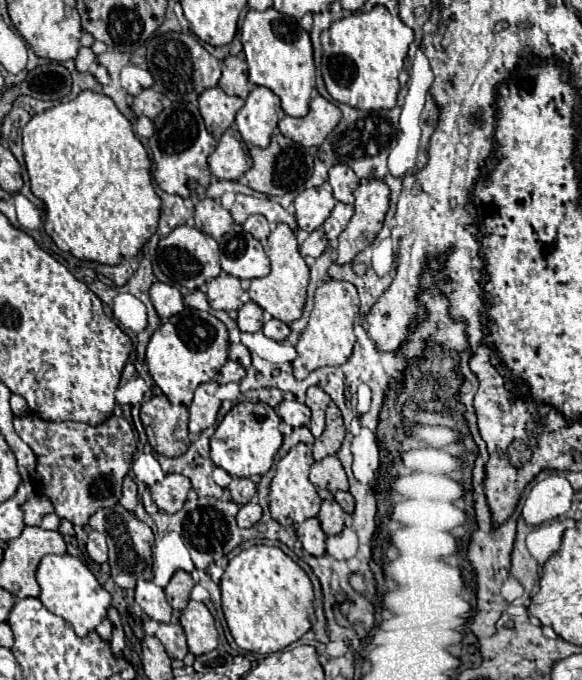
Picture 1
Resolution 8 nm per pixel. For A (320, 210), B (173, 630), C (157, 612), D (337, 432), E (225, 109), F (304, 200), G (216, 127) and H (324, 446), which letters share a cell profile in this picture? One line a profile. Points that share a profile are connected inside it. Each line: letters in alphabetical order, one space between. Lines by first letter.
A F
B
C
D H
E G

